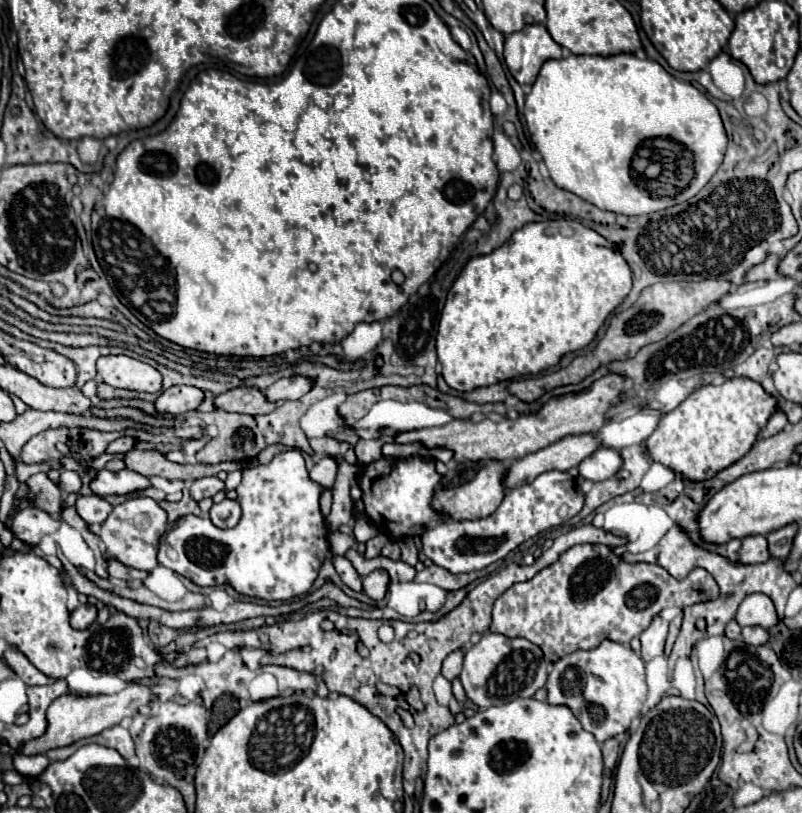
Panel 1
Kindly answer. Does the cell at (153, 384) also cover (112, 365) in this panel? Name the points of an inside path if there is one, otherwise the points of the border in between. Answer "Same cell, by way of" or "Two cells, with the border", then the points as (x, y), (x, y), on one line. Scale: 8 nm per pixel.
Same cell, by way of (156, 381)

